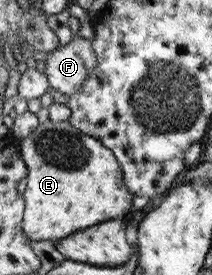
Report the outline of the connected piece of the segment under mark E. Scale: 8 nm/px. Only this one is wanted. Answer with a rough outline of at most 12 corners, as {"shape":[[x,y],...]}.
{"shape":[[67,120],[20,145],[23,229],[59,241],[129,213],[114,150]]}

